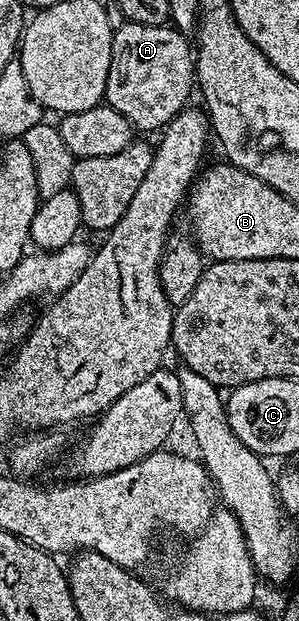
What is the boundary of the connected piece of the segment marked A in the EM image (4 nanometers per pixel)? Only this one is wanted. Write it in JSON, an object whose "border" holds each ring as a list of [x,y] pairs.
{"border":[[[124,20],[122,27],[113,32],[111,44],[111,62],[109,63],[109,79],[107,80],[106,104],[113,111],[125,115],[132,130],[155,129],[162,131],[182,109],[188,108],[191,89],[196,88],[195,54],[186,36],[170,24],[146,25],[136,21]]]}

